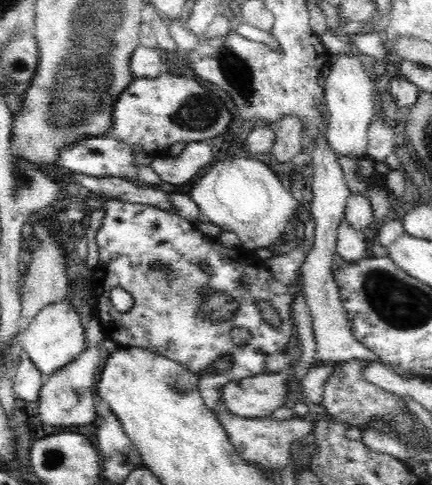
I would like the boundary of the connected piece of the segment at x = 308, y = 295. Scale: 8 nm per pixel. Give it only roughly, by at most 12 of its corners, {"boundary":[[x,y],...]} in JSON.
{"boundary":[[319,134],[315,240],[299,271],[312,317],[314,363],[385,363],[354,335],[333,277],[339,222],[352,194]]}

